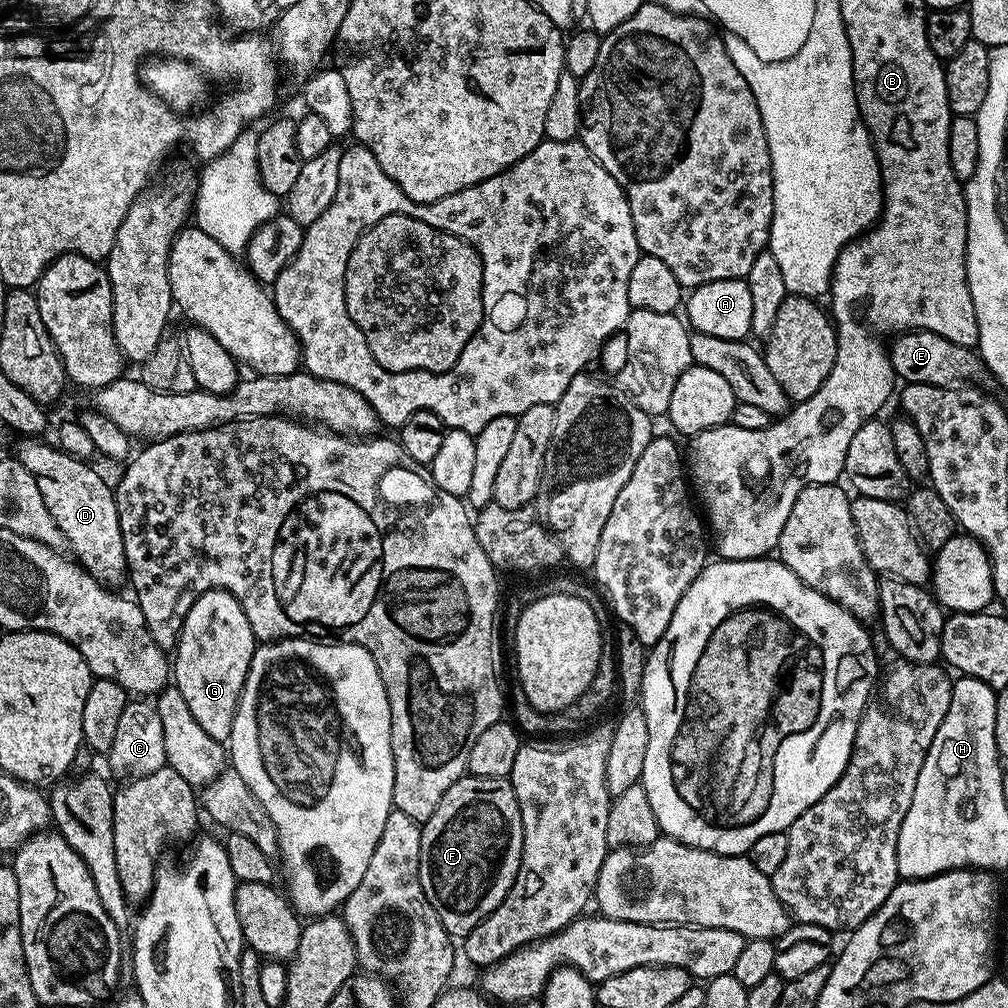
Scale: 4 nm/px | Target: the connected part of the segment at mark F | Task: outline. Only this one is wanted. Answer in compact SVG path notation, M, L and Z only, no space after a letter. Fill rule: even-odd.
M465 774L442 794L442 802L438 802L438 810L423 821L420 837L420 881L422 890L434 906L442 926L453 938L463 938L474 930L474 926L487 918L506 898L510 886L514 886L514 878L520 869L522 858L522 818L520 807L511 783L507 779L495 780Z

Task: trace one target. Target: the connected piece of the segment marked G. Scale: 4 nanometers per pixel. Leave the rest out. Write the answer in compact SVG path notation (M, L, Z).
M212 588L190 606L174 649L174 686L210 738L231 741L234 714L257 647L256 635L242 606L228 592Z

